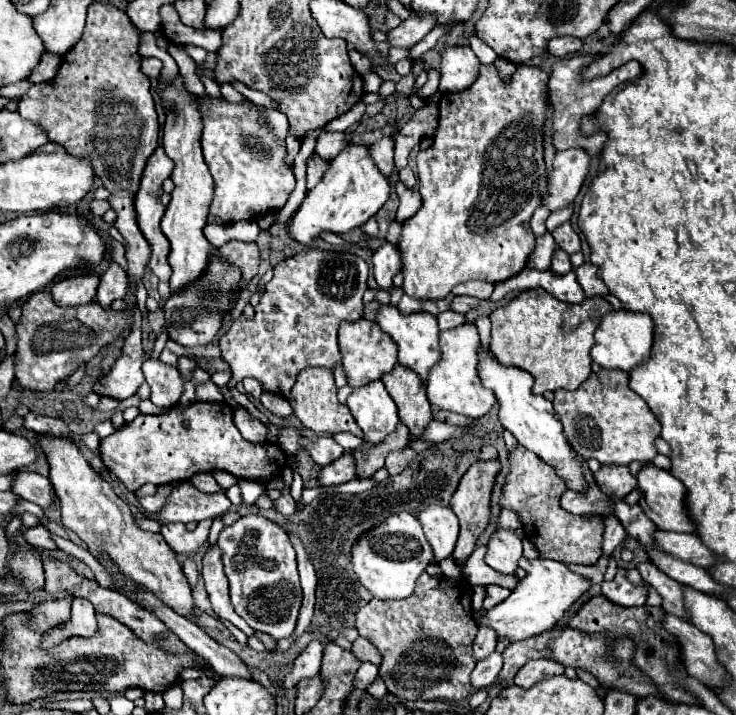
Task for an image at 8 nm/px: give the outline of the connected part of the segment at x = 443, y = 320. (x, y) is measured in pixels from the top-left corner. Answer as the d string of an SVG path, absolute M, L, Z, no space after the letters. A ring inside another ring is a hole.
M442 312L442 314L438 314L438 328L440 330L452 330L452 328L456 328L456 326L460 326L460 324L464 324L466 320L464 320L464 314L458 314L458 312Z

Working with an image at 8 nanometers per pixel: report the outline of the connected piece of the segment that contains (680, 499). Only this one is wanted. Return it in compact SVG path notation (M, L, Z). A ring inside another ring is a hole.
M652 462L644 464L636 474L640 499L638 504L658 530L694 532L694 524L684 510L684 486L672 476L670 470L658 468Z

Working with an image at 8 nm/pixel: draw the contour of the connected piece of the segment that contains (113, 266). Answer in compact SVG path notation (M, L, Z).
M108 262L108 268L100 278L96 300L104 308L110 308L112 300L122 298L126 294L126 288L128 288L128 276L126 276L124 268L120 268L116 262Z

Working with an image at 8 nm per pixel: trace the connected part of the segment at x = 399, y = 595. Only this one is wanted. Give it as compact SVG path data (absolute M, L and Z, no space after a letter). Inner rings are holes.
M398 512L386 518L380 526L368 530L352 546L352 568L360 584L380 600L402 600L414 592L418 576L432 560L432 548L424 536L422 526L410 512Z

